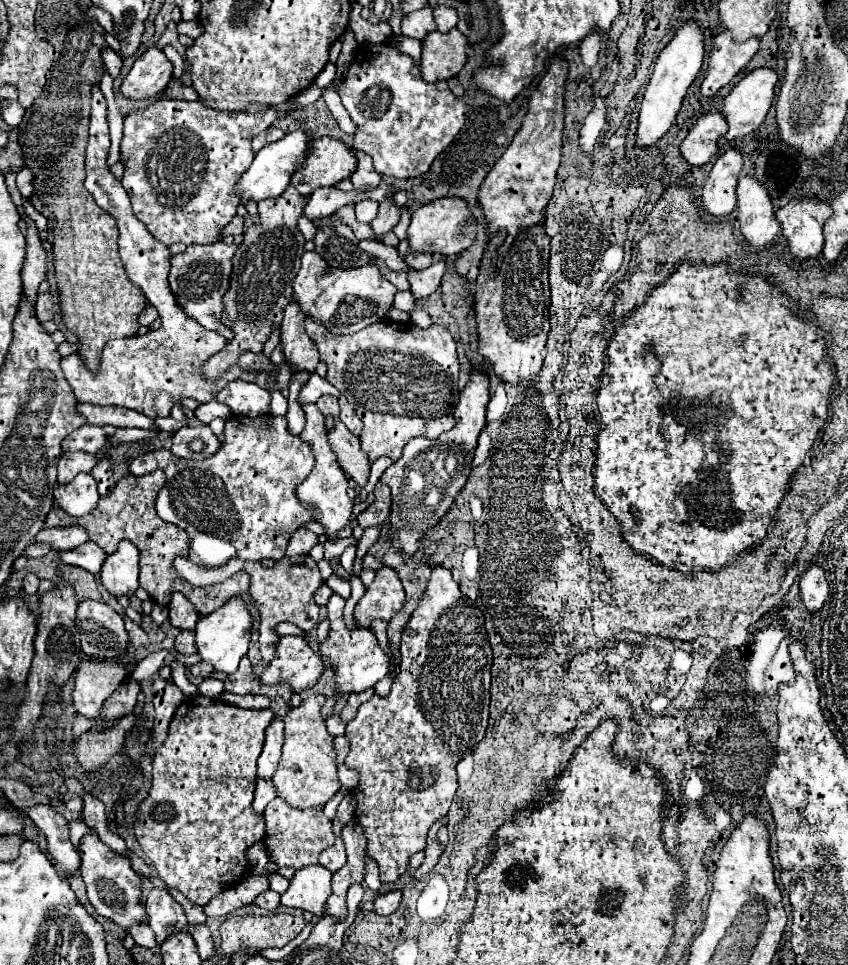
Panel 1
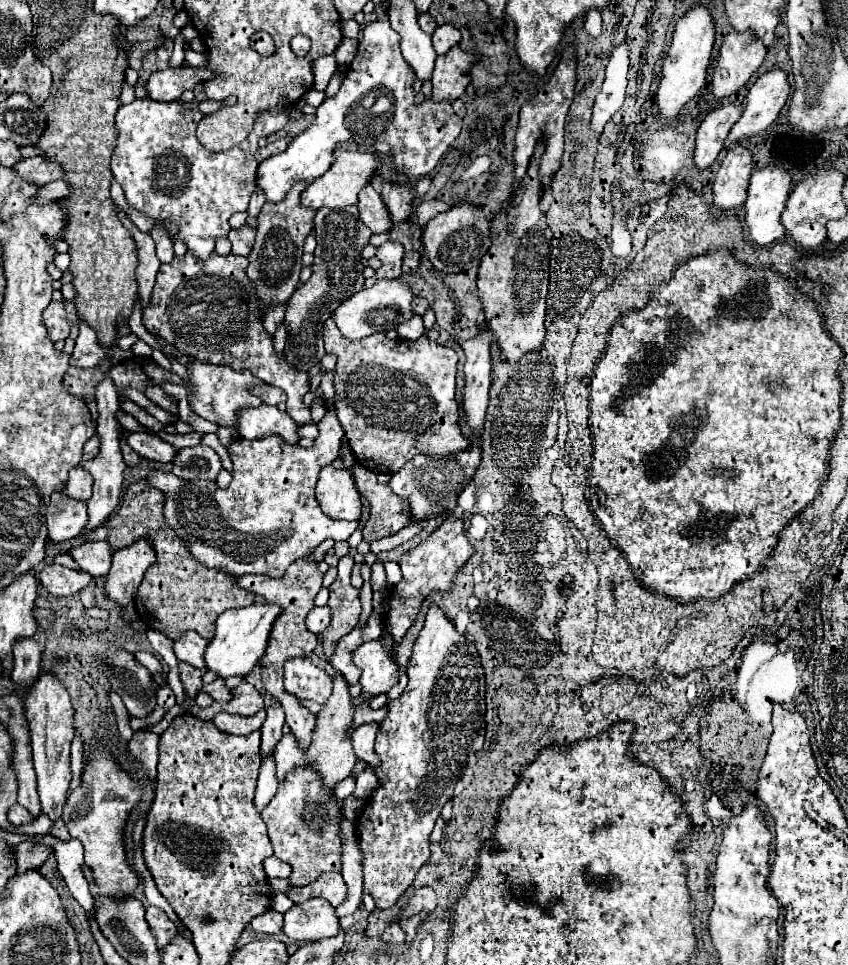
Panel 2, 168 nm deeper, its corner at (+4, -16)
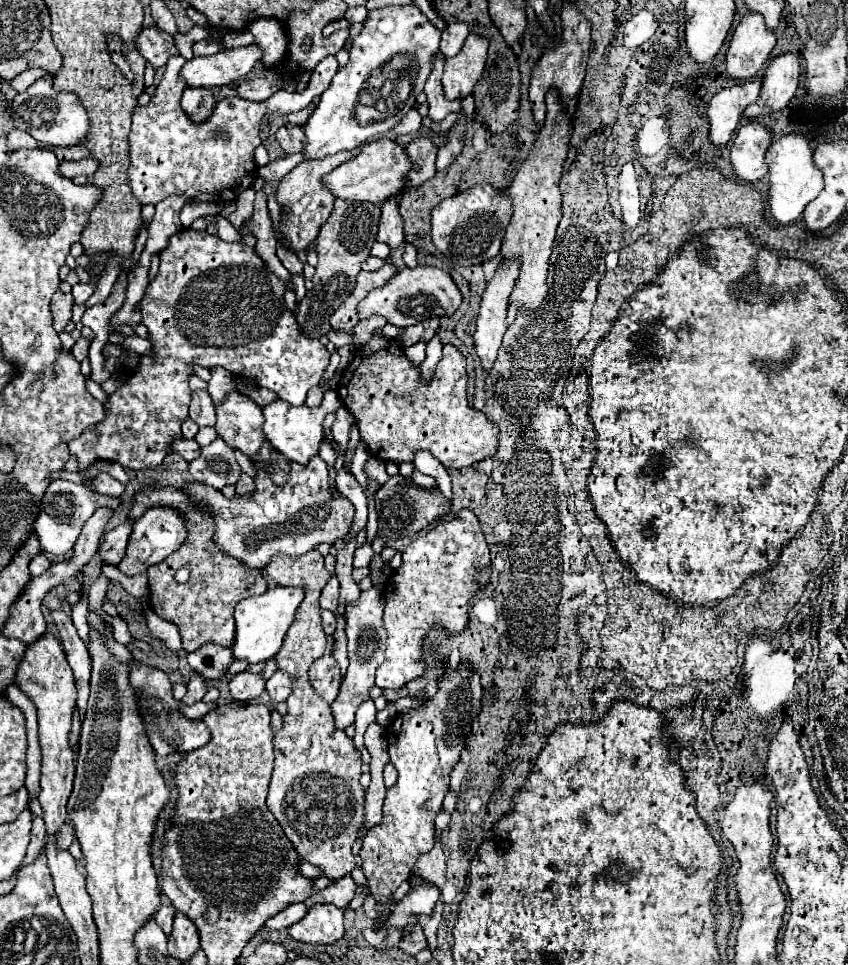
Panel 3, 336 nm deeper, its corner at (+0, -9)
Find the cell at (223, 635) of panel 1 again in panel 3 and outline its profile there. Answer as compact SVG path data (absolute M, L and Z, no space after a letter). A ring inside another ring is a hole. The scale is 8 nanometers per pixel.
M272 587L258 597L242 599L234 611L236 619L236 637L232 645L234 659L244 659L248 663L260 663L272 659L282 647L282 639L290 623L294 621L294 611L298 609L302 599L304 591L296 587Z

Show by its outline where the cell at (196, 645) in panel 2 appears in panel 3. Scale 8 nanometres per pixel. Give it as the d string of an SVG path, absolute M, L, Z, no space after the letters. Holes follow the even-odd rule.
M204 643L196 651L188 653L190 667L200 675L204 675L208 681L222 677L232 661L234 657L232 653L228 653L228 647L222 647L216 643Z

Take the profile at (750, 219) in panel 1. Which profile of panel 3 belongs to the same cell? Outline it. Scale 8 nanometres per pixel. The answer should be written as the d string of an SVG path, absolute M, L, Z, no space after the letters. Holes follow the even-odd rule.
M794 133L780 137L768 147L766 165L768 165L768 179L770 179L768 181L770 215L778 225L790 225L798 221L798 217L804 211L804 205L808 205L808 201L812 201L824 185L822 173L814 167L814 161L812 161L810 141Z

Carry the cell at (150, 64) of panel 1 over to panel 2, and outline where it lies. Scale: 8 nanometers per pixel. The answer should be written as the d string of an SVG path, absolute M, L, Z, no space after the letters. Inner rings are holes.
M180 66L180 68L168 68L168 70L154 72L146 88L152 100L172 102L172 100L178 100L186 90L194 90L198 84L204 84L212 78L216 78L216 74L208 70L206 66L200 66L200 68Z

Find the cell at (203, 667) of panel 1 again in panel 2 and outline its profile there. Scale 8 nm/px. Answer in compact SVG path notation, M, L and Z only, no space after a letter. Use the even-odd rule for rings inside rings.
M214 680L212 684L206 684L204 688L202 688L202 692L208 692L214 700L218 700L218 702L228 702L228 700L232 700L232 690L224 684L224 680Z

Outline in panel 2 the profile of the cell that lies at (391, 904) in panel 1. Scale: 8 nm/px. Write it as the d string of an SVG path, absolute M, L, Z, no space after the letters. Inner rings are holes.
M390 924L382 936L384 942L390 942L390 944L402 944L404 942L404 930L400 928L400 924Z

